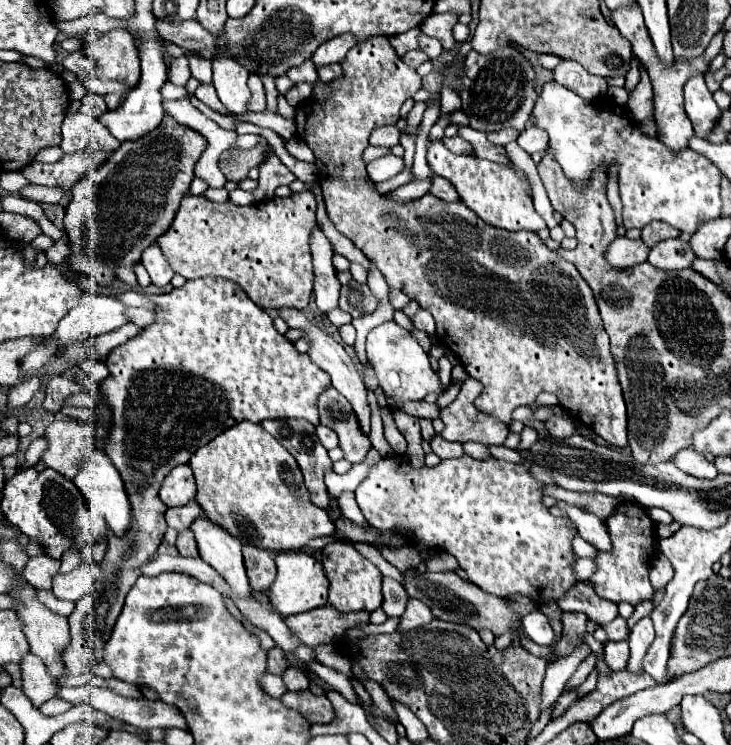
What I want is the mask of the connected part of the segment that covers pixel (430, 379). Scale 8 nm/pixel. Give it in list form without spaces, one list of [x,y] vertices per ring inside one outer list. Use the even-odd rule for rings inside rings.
[[[393,320],[383,322],[375,326],[367,334],[367,356],[371,360],[371,366],[375,370],[375,376],[385,392],[385,396],[393,398],[395,402],[407,402],[407,400],[423,400],[425,394],[439,392],[443,394],[447,386],[441,384],[439,374],[431,368],[427,354],[419,346],[419,342],[409,334],[409,330],[397,326]]]

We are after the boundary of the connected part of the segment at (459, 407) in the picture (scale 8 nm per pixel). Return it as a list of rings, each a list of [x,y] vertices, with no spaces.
[[[467,378],[461,384],[459,396],[447,406],[441,408],[439,418],[445,424],[443,438],[449,442],[461,444],[469,441],[481,444],[503,444],[509,426],[501,424],[497,416],[489,416],[475,408],[475,398],[481,394],[481,382],[475,378]]]

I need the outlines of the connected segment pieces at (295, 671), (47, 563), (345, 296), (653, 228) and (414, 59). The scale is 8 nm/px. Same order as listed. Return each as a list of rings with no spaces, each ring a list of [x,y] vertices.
[[[289,668],[283,674],[283,682],[287,690],[307,690],[309,688],[309,678],[301,668]]]
[[[43,554],[43,556],[33,556],[33,558],[27,562],[27,566],[25,566],[25,570],[23,570],[23,576],[25,576],[25,580],[27,580],[31,586],[41,588],[41,590],[51,590],[51,588],[53,588],[51,582],[53,582],[53,576],[59,572],[59,566],[61,566],[61,562],[49,558],[47,554]]]
[[[343,286],[339,308],[349,312],[353,318],[359,318],[371,314],[377,308],[377,300],[371,294],[369,286]]]
[[[649,222],[643,230],[641,230],[641,240],[651,248],[653,244],[667,240],[667,238],[677,238],[681,232],[677,232],[677,228],[665,224],[665,222]]]
[[[409,50],[405,56],[403,56],[403,61],[405,64],[413,69],[417,69],[425,60],[429,60],[421,50]]]

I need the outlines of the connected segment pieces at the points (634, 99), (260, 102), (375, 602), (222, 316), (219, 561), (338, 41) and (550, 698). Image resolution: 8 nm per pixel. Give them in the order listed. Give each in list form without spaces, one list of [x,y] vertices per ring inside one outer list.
[[[641,66],[641,82],[637,84],[637,88],[629,94],[629,102],[627,102],[627,110],[631,114],[631,118],[635,122],[647,120],[649,116],[653,116],[653,92],[651,92],[651,80],[645,72],[645,68]]]
[[[249,76],[247,80],[251,98],[249,98],[249,112],[263,112],[265,110],[265,90],[259,76]]]
[[[331,542],[323,548],[323,566],[327,572],[327,578],[331,582],[329,588],[329,604],[337,608],[339,612],[359,612],[367,610],[373,612],[381,606],[383,596],[381,596],[381,572],[379,568],[369,562],[363,554],[359,554],[351,544],[341,544],[341,542]]]
[[[187,280],[181,288],[173,288],[169,294],[153,294],[147,298],[159,304],[159,310],[155,312],[157,320],[125,344],[111,350],[109,378],[99,384],[103,402],[111,410],[111,432],[105,442],[105,452],[119,470],[125,492],[129,492],[129,504],[133,504],[133,528],[129,528],[125,536],[109,534],[103,558],[105,576],[97,580],[89,596],[83,596],[77,602],[73,614],[69,616],[71,640],[69,652],[65,652],[65,668],[69,674],[87,674],[93,658],[103,660],[103,646],[111,636],[117,616],[121,614],[127,592],[141,576],[141,564],[147,564],[163,542],[163,534],[167,530],[167,506],[159,498],[163,478],[175,466],[187,464],[199,446],[207,444],[241,420],[263,422],[267,418],[305,418],[317,426],[317,396],[331,384],[329,374],[317,368],[307,354],[299,354],[293,342],[275,330],[273,318],[265,310],[257,308],[249,296],[229,280]]]
[[[207,516],[193,520],[189,528],[195,534],[199,556],[229,582],[237,596],[251,596],[251,586],[241,556],[241,540],[231,536],[219,524],[213,524]]]
[[[353,34],[349,36],[335,36],[333,40],[321,44],[321,48],[317,48],[317,52],[313,54],[313,64],[315,66],[325,66],[325,64],[335,64],[341,62],[345,58],[345,54],[357,44],[357,40],[353,40]]]
[[[583,646],[583,650],[577,650],[571,656],[559,658],[557,662],[547,666],[545,680],[543,680],[543,692],[541,692],[541,712],[547,710],[561,696],[569,676],[573,676],[577,666],[583,662],[583,656],[589,656],[589,654],[591,654],[589,646]]]

